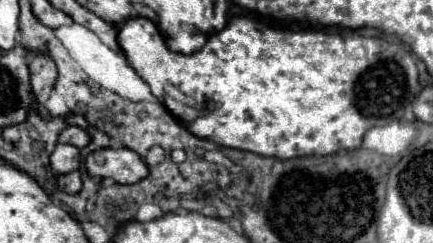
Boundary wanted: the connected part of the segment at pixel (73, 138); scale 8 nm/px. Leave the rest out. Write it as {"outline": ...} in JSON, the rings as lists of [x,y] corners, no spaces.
{"outline":[[[67,126],[61,134],[59,134],[59,142],[65,142],[65,144],[71,144],[71,146],[77,146],[77,148],[83,148],[89,144],[89,136],[85,134],[85,130],[77,128],[77,126]]]}

